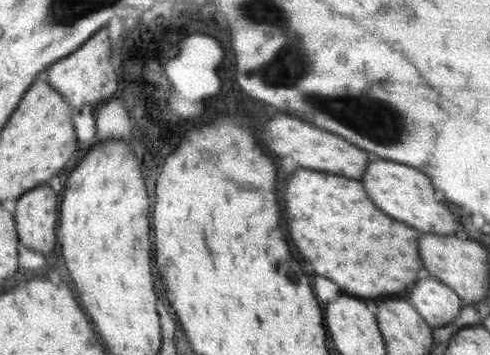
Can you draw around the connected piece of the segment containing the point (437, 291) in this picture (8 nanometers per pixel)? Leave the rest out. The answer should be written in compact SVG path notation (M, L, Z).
M420 280L410 294L412 304L418 306L418 312L434 328L444 328L454 324L462 316L462 296L442 280Z

